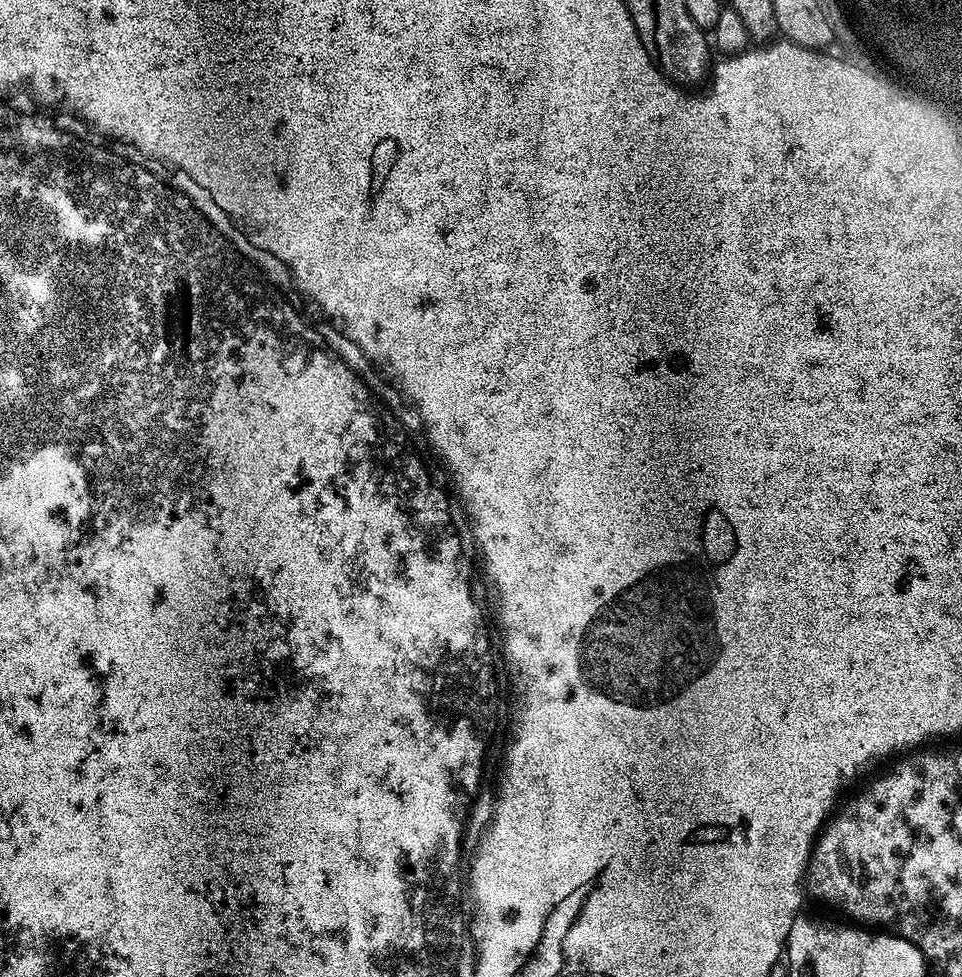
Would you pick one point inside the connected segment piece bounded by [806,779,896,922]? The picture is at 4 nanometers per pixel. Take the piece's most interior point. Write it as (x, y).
(837, 872)

